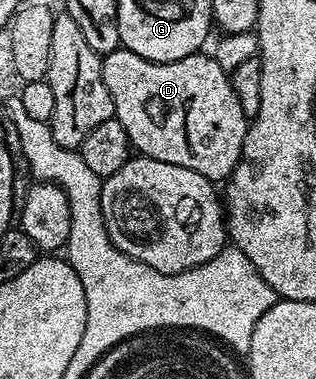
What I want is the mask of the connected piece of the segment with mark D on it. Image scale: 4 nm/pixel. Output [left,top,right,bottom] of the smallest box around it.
[102,49,249,181]

